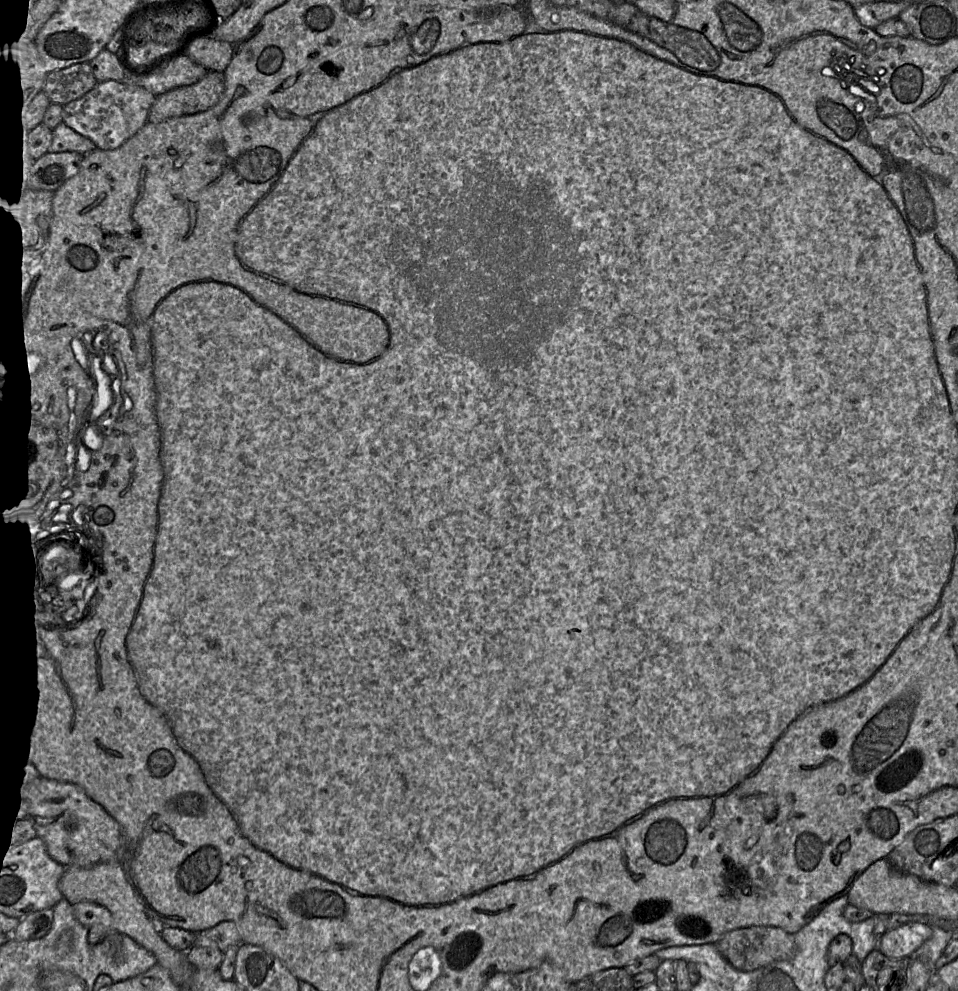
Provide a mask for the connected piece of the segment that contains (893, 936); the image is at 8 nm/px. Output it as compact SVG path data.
M922 918L894 930L886 931L879 939L877 948L889 958L910 958L931 937L932 925Z

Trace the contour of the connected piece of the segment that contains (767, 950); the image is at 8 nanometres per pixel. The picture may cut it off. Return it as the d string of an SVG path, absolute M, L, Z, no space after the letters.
M750 926L731 930L717 941L716 946L722 956L740 971L753 971L777 961L789 960L796 951L794 934L771 926Z

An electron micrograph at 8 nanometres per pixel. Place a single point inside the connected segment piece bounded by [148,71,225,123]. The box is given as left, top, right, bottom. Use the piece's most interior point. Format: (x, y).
(198, 97)

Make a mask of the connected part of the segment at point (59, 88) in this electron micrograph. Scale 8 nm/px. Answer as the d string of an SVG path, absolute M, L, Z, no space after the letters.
M82 62L49 72L45 91L51 102L64 106L84 96L97 83L89 63Z

